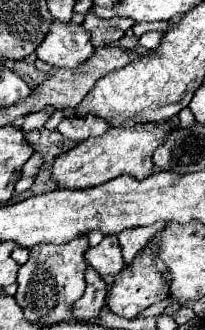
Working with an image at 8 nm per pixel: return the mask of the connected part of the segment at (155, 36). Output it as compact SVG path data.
M147 32L147 34L143 34L143 36L139 38L139 46L141 46L141 48L147 48L147 50L157 48L159 42L161 42L161 38L163 38L161 32Z

